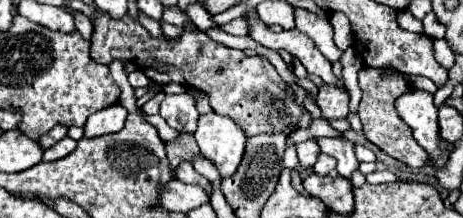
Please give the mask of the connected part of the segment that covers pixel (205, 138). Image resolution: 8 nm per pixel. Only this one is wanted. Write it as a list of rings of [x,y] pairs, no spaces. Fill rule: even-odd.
[[[209,113],[199,117],[195,141],[201,155],[217,167],[221,179],[227,179],[237,171],[243,159],[247,135],[231,119]]]

